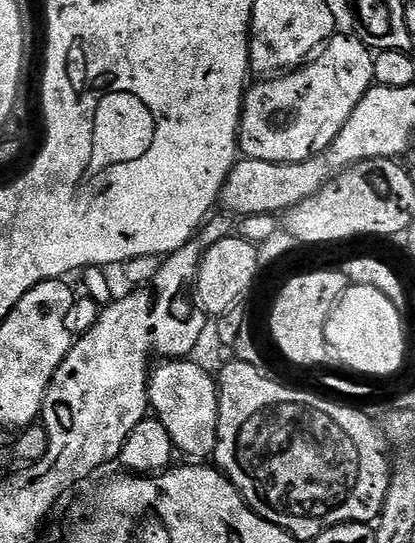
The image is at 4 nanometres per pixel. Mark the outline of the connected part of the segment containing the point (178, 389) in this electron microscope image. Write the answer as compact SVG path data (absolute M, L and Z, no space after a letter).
M167 360L148 376L148 405L169 432L176 449L190 459L205 460L216 448L216 426L219 424L219 389L212 373L190 360Z

